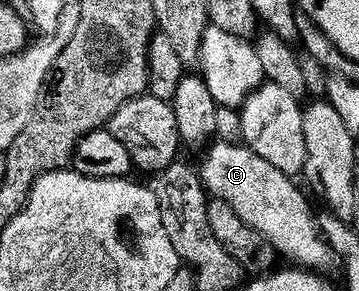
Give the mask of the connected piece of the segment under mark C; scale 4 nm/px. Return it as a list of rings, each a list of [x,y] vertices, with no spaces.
[[[214,144],[205,162],[199,165],[199,176],[210,198],[227,203],[247,227],[259,231],[265,244],[272,245],[278,254],[290,257],[294,266],[318,274],[328,274],[332,265],[338,264],[333,246],[321,234],[318,218],[305,198],[305,193],[294,178],[287,176],[279,167],[271,167],[267,159],[259,159],[244,144]]]

